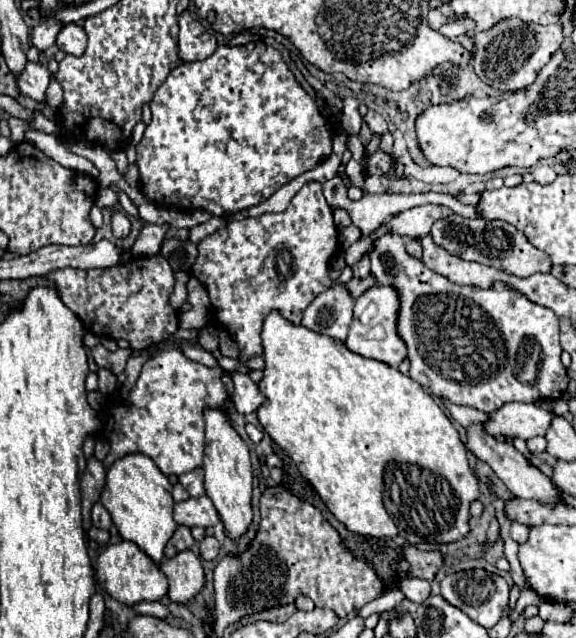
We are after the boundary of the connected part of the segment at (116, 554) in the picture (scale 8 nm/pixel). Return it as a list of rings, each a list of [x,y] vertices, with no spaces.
[[[119,542],[119,544],[107,546],[97,556],[95,580],[97,580],[97,586],[105,590],[111,598],[115,598],[121,604],[129,604],[129,606],[141,600],[149,600],[149,602],[161,600],[167,594],[167,580],[163,578],[163,572],[133,542]]]

